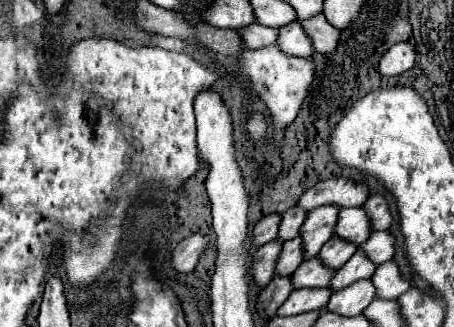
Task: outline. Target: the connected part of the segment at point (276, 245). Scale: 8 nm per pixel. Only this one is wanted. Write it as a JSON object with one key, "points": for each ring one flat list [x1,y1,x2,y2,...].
{"points":[[272,240,264,246,258,248,258,252,254,254,254,260,252,260,252,274,254,274,254,280,260,288,264,288,276,274,276,262,278,262,278,256,282,252,282,240]]}

